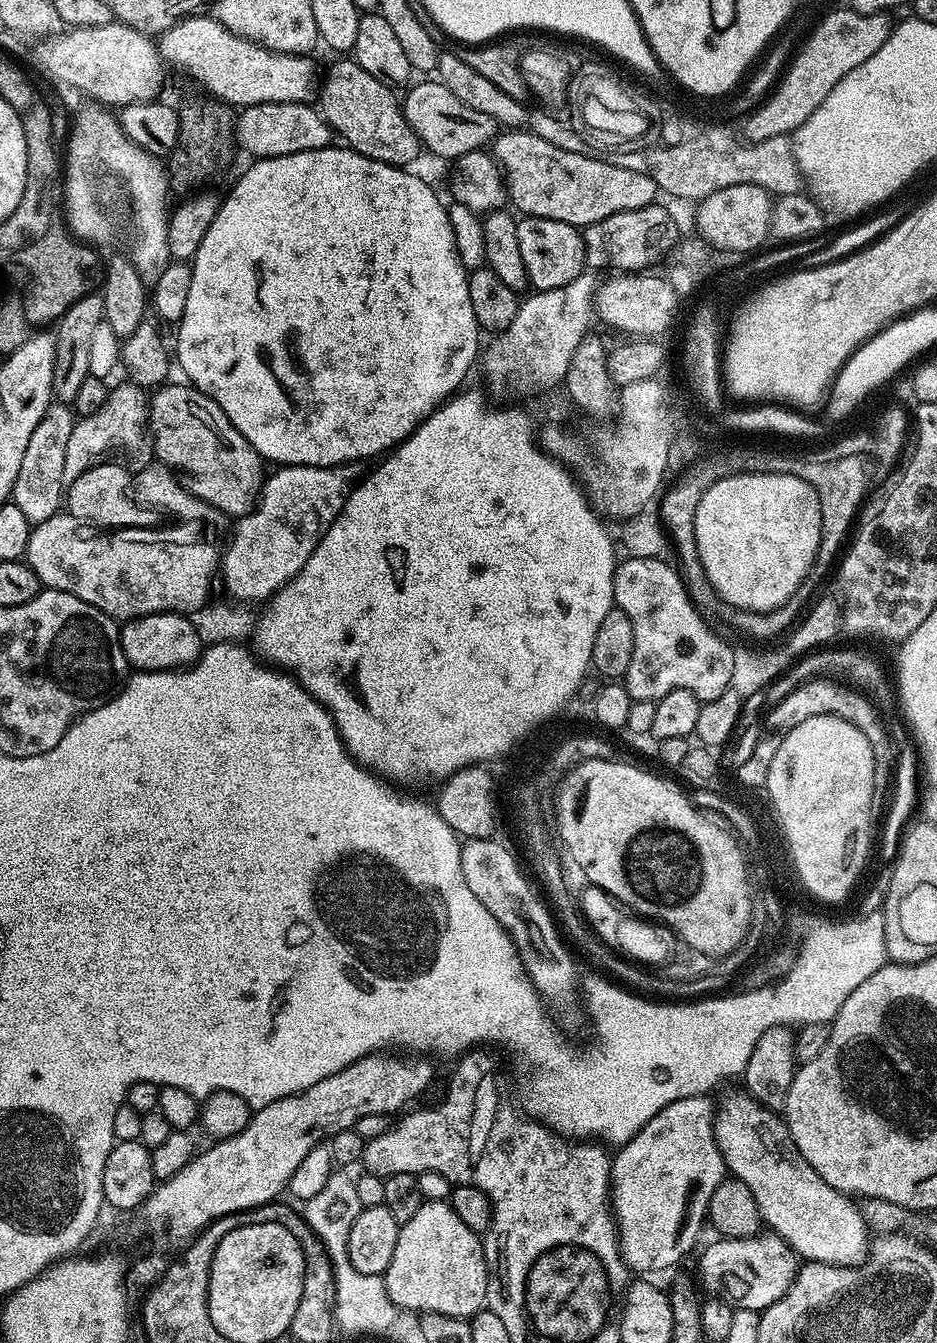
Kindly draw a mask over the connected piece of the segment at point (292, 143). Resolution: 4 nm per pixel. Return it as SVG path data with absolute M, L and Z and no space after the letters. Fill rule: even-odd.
M266 102L250 104L244 113L236 116L236 143L252 155L252 158L298 154L302 150L327 148L333 143L334 133L329 128L319 107L308 102Z

